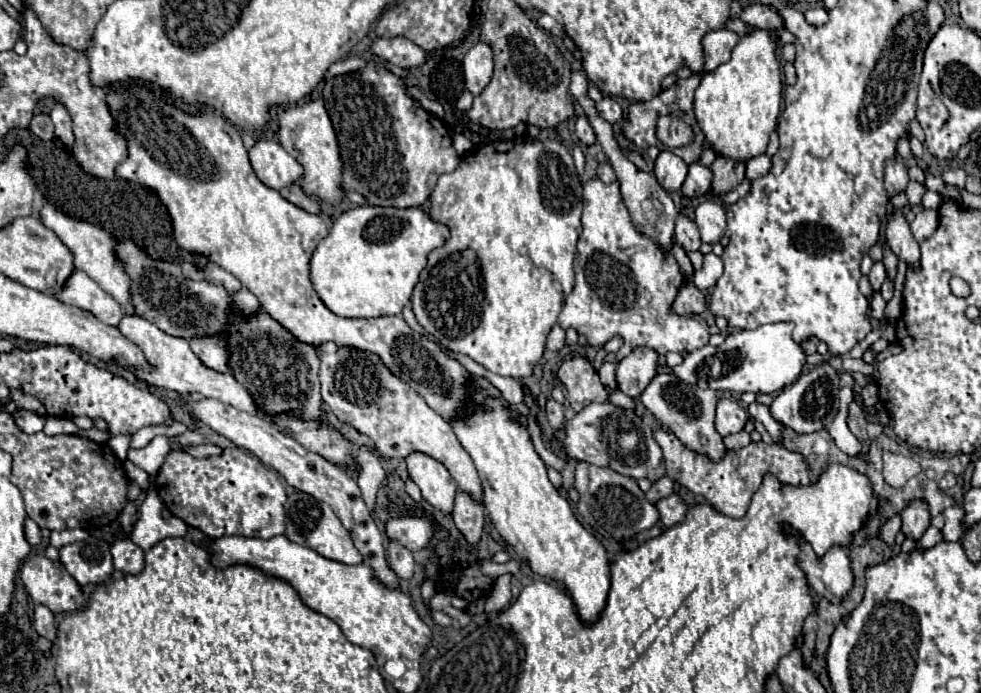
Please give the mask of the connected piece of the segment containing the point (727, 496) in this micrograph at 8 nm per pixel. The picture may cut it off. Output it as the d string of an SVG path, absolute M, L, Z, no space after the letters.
M658 427L654 431L654 439L664 451L664 461L666 461L666 475L688 487L694 495L702 495L706 503L710 503L718 513L728 515L728 517L744 517L750 505L752 495L758 491L762 485L762 479L766 473L772 473L780 483L784 485L810 485L810 465L802 453L788 451L780 445L766 445L764 441L750 443L748 447L742 447L738 451L728 451L726 457L718 463L706 459L706 455L694 453L686 449L680 439Z

